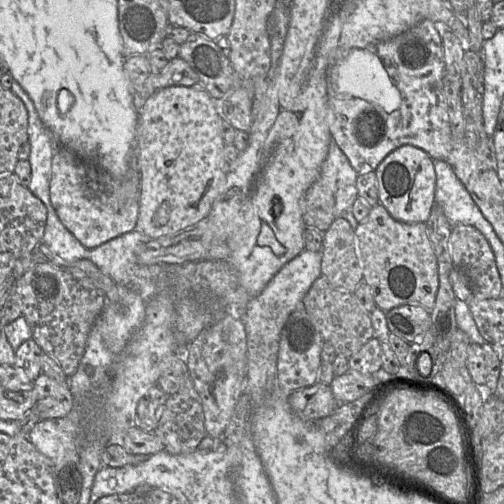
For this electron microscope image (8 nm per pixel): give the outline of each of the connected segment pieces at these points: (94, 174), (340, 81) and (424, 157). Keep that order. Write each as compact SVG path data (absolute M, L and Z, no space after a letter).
M56 145L52 159L50 200L62 224L85 248L94 249L137 228L140 206L140 174L134 161L133 167L124 178L113 180L97 166L78 159L67 149Z
M367 50L347 51L347 55L340 61L336 61L335 84L338 93L362 98L381 106L388 113L397 110L401 104L400 93L391 83L381 60L377 55Z
M403 145L390 152L375 169L379 203L396 220L425 223L435 203L436 174L434 160L422 149Z

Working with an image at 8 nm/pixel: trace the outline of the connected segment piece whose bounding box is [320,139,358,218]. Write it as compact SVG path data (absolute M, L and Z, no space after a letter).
M331 139L327 156L321 166L320 177L335 196L335 218L351 209L358 197L356 179L358 173L349 163L346 155Z

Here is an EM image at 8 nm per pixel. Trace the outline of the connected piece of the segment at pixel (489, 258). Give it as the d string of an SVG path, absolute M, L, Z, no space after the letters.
M471 225L451 227L449 239L453 266L467 276L473 295L499 298L502 283L490 244L483 234Z

